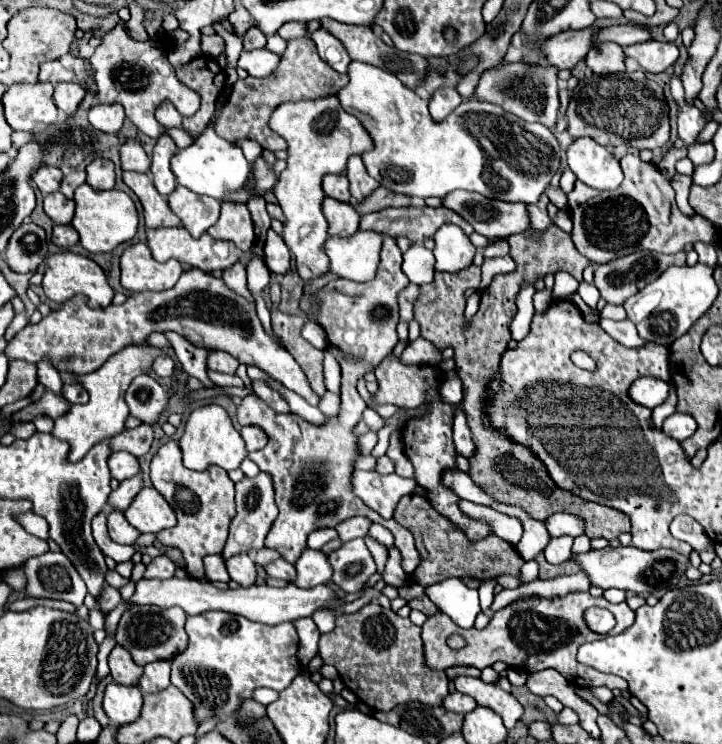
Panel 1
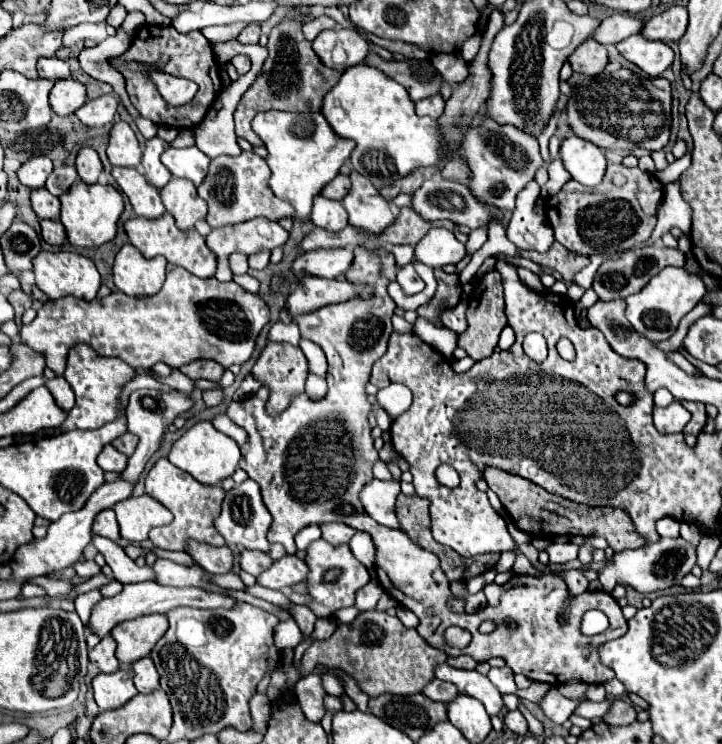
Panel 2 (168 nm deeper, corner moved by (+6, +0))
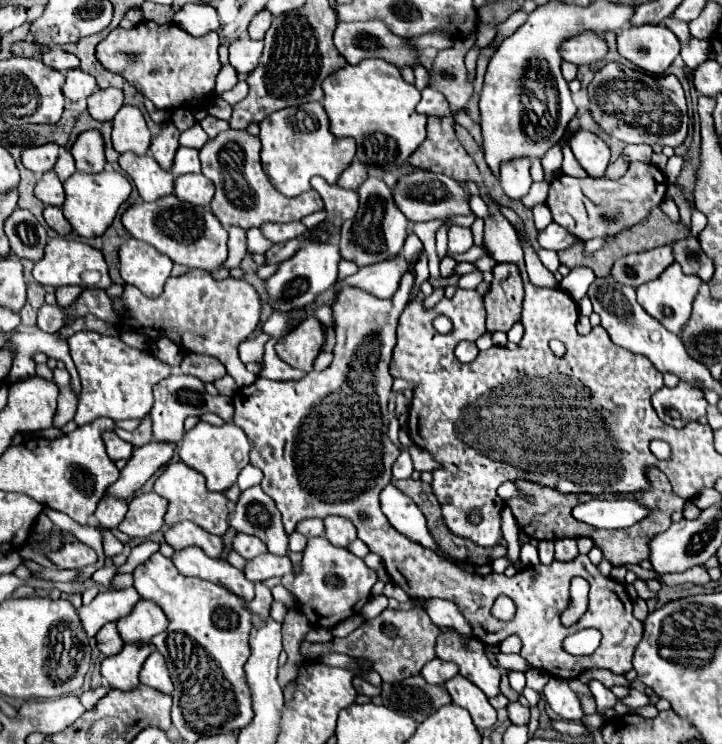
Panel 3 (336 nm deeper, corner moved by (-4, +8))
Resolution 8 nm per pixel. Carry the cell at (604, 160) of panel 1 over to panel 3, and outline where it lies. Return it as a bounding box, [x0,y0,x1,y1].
[569,130,609,178]

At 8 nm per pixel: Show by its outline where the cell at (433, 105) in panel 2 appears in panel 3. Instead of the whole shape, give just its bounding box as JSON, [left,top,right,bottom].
[417,86,451,116]

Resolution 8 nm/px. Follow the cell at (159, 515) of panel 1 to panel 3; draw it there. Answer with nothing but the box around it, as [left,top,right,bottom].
[119,494,167,538]

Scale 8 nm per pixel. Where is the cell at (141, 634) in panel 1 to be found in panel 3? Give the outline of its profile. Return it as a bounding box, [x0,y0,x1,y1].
[117,600,167,642]

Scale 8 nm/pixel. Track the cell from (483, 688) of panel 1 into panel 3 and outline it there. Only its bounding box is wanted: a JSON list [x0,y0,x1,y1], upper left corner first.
[435,632,499,696]

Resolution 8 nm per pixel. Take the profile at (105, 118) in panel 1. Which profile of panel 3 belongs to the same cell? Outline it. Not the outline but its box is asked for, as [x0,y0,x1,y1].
[89,88,123,122]

